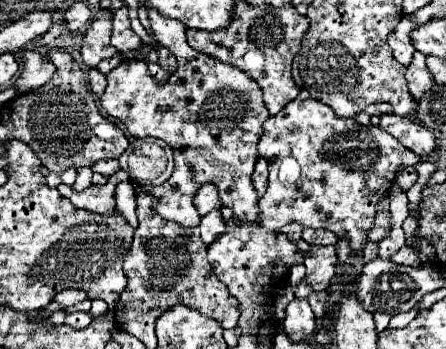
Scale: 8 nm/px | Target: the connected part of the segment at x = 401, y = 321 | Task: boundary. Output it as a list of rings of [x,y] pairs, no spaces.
[[[416,304],[416,306],[414,306],[410,312],[406,312],[406,314],[396,314],[396,316],[392,316],[390,328],[404,328],[404,326],[408,326],[410,320],[418,314],[418,308],[420,308],[420,304]]]

